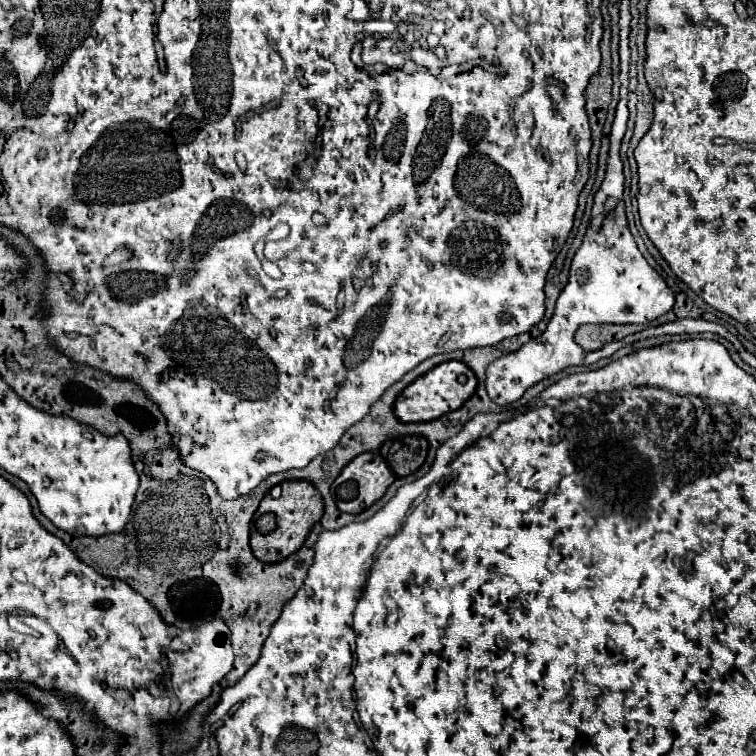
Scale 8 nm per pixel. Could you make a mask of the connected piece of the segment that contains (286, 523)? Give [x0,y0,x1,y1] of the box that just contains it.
[250,480,324,562]

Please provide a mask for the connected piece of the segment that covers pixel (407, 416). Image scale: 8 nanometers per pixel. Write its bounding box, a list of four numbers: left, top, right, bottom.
[394,360,478,422]

